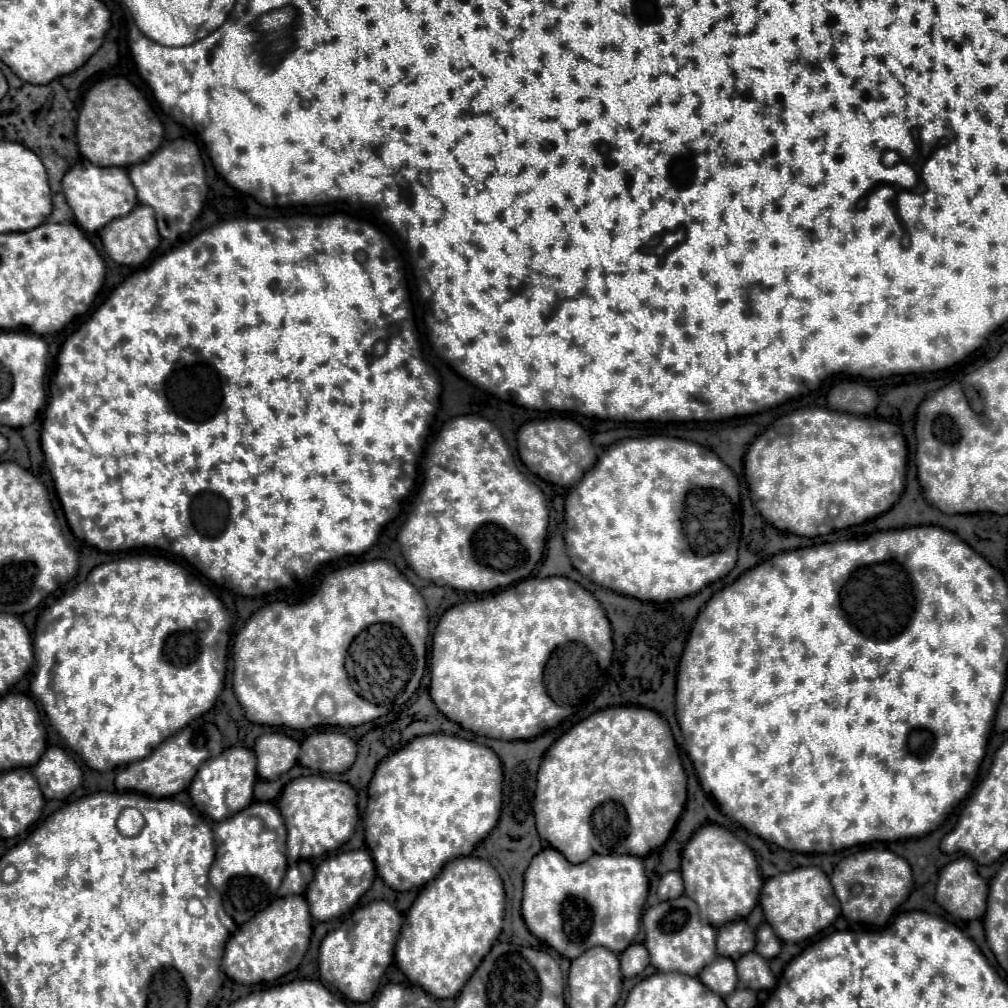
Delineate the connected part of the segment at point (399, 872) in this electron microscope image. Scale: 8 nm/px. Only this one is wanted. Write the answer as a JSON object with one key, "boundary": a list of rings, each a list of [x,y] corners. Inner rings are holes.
{"boundary":[[[446,733],[420,735],[400,751],[382,759],[368,785],[364,835],[376,871],[396,891],[410,891],[432,881],[446,861],[470,855],[472,849],[496,827],[502,807],[502,763],[484,745]]]}

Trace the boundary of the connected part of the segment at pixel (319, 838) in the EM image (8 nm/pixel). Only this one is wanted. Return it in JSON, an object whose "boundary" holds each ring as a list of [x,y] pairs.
{"boundary":[[[320,775],[292,779],[278,799],[278,809],[288,829],[286,851],[288,857],[294,861],[314,859],[338,849],[352,837],[358,819],[356,791],[352,789],[352,785],[336,779],[326,779]]]}

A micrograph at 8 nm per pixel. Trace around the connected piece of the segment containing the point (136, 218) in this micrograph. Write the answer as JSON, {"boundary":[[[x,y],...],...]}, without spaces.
{"boundary":[[[136,205],[130,215],[110,221],[102,231],[100,239],[106,253],[120,265],[144,266],[152,251],[160,245],[156,219],[152,207]]]}

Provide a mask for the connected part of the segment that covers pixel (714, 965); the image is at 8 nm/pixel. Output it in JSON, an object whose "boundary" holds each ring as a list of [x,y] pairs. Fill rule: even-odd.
{"boundary":[[[716,957],[710,965],[702,969],[698,979],[720,997],[726,997],[736,989],[736,983],[738,983],[734,961],[728,957]]]}

